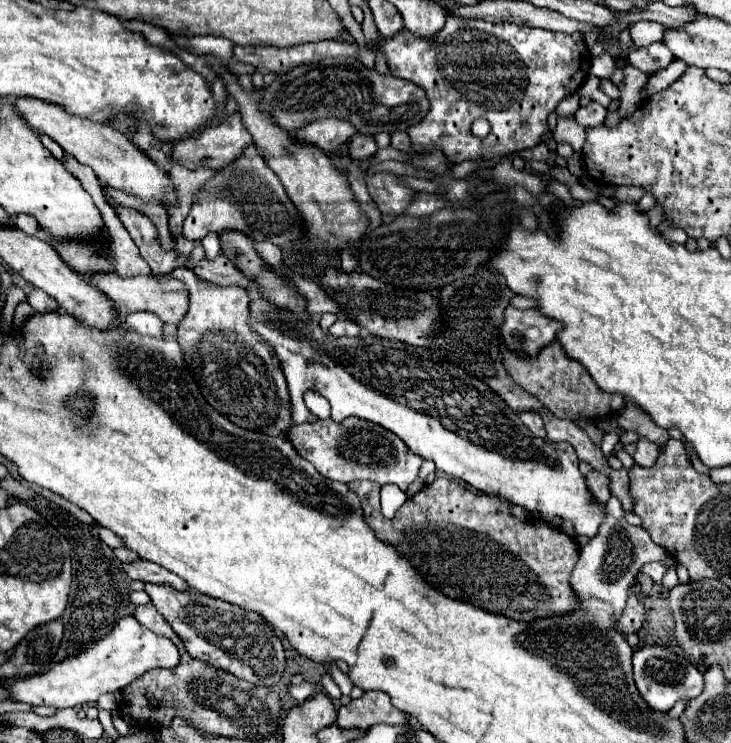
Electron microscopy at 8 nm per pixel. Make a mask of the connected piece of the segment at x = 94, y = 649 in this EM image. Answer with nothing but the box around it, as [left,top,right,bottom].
[8,615,180,709]

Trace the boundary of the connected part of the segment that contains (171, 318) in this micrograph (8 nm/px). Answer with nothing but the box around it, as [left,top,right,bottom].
[86,273,188,323]

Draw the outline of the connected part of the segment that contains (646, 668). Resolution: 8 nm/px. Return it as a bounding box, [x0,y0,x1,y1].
[634,647,704,713]

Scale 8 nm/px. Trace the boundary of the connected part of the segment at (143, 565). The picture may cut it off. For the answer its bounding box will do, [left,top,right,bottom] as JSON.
[124,559,190,591]

